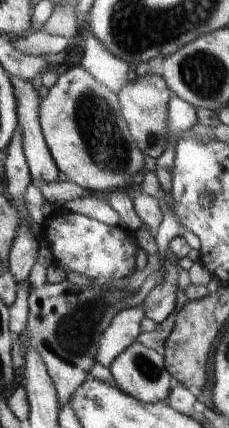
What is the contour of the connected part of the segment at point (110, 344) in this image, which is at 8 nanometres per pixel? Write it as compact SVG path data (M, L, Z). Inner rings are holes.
M130 307L122 310L104 332L95 357L99 362L109 366L132 342L135 342L141 332L141 322L145 318L143 307Z

